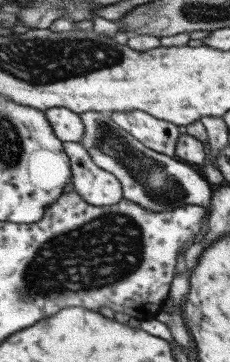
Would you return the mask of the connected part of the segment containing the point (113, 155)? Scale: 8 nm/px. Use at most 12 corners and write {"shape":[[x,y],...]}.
{"shape":[[83,112],[79,143],[154,212],[200,205],[212,188],[189,164],[146,148],[107,113]]}

